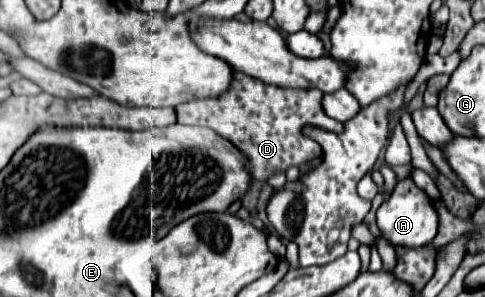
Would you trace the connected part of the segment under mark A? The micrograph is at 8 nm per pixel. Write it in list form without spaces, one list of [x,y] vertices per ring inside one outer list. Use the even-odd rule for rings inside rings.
[[[407,175],[397,183],[391,197],[377,209],[377,227],[381,231],[381,237],[387,239],[393,247],[423,247],[437,235],[439,213],[429,195],[413,183],[411,175]]]

